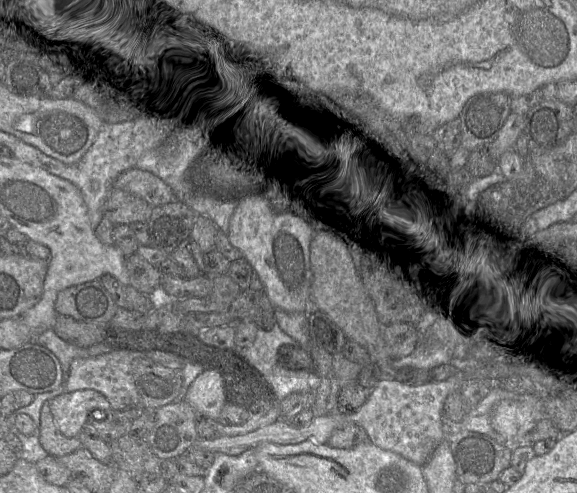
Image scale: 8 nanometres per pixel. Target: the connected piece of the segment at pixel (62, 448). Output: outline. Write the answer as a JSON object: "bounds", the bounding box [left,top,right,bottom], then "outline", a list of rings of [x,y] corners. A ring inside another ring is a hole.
{"bounds":[39,400,81,458],"outline":[[[50,400],[40,411],[39,442],[48,455],[55,458],[70,454],[81,447],[78,437],[65,437],[56,426],[50,411]]]}

